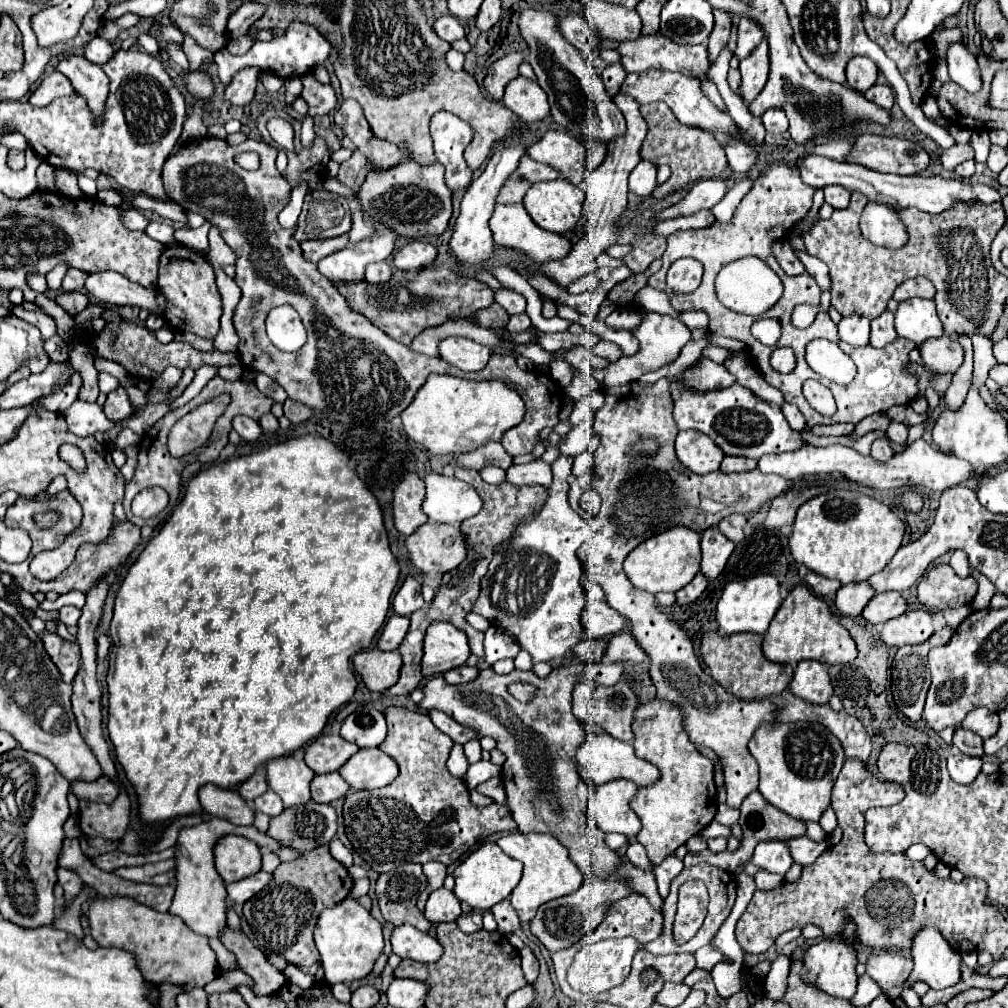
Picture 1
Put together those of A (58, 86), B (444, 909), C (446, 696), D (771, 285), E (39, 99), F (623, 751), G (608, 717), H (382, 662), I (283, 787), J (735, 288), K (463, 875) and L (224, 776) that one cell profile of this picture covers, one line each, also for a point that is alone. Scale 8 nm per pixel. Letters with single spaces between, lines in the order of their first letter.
A E
B
C
D J
F
G
H
I
K
L

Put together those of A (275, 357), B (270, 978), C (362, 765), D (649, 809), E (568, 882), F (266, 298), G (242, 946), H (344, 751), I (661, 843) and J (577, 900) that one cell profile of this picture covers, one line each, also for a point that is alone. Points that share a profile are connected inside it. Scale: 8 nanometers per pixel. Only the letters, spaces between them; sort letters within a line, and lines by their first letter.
A F
B G
C
D I
E
H
J

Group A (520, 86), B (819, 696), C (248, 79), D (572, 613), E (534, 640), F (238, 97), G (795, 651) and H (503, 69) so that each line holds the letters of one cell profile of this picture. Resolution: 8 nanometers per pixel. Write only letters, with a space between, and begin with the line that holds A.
A
B
C F
D E
G
H

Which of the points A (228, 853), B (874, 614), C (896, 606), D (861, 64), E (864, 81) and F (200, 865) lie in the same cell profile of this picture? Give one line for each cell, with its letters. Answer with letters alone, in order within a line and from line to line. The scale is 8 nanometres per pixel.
A
B C
D E
F

